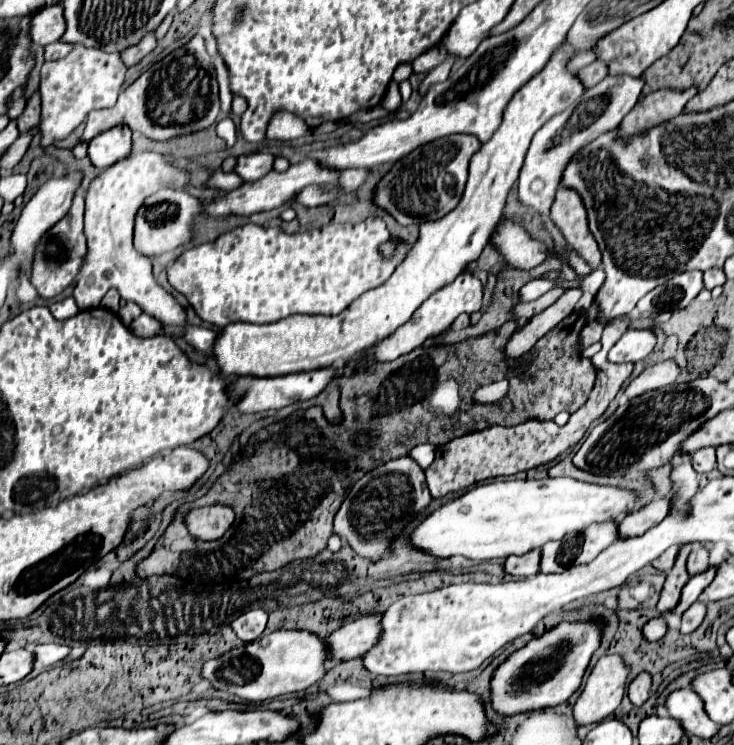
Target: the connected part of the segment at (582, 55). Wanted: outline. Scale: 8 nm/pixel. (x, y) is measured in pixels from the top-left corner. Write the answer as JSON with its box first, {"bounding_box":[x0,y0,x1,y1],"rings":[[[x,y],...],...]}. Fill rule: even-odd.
{"bounding_box":[570,51,596,71],"rings":[[[580,51],[580,53],[572,59],[570,69],[578,71],[580,67],[584,67],[584,65],[588,65],[588,63],[592,63],[592,61],[596,61],[596,53],[592,53],[592,51]]]}

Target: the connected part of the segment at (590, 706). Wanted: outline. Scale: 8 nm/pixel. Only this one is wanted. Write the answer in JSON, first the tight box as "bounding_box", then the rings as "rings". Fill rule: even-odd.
{"bounding_box":[574,655,630,723],"rings":[[[602,655],[574,705],[576,723],[598,723],[612,715],[624,697],[628,673],[630,669],[620,655]]]}

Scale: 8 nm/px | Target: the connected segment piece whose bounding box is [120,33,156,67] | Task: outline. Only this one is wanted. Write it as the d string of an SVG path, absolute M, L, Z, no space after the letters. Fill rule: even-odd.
M154 33L152 35L148 35L148 37L144 37L138 45L132 45L132 47L128 47L128 49L124 49L122 51L122 63L126 65L126 67L132 67L132 65L136 65L136 63L140 63L150 51L154 51L154 47L156 47L156 39L154 39Z

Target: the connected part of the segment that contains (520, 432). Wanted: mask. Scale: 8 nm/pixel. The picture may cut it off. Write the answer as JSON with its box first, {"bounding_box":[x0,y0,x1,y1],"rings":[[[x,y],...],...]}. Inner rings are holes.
{"bounding_box":[426,319,632,499],"rings":[[[628,319],[626,321],[614,321],[610,325],[592,321],[588,323],[580,334],[579,350],[582,352],[592,344],[599,342],[602,336],[602,351],[598,355],[592,357],[592,365],[596,369],[596,383],[594,389],[588,397],[588,401],[576,411],[572,413],[570,421],[559,427],[554,421],[524,421],[520,425],[514,427],[488,427],[476,433],[468,433],[462,435],[458,439],[452,439],[450,443],[446,443],[444,447],[436,449],[436,459],[434,463],[426,469],[426,483],[430,489],[430,495],[434,499],[444,497],[446,493],[460,493],[462,489],[468,489],[470,485],[478,483],[478,481],[486,481],[492,477],[504,477],[504,475],[514,475],[518,471],[526,471],[526,469],[534,469],[538,465],[544,465],[552,459],[556,459],[562,451],[566,451],[568,447],[576,445],[582,435],[586,433],[586,429],[590,427],[590,423],[594,423],[608,407],[608,403],[616,397],[618,389],[622,387],[622,383],[630,377],[632,367],[630,363],[608,363],[606,355],[610,351],[610,347],[622,337],[622,333],[628,329]]]}

